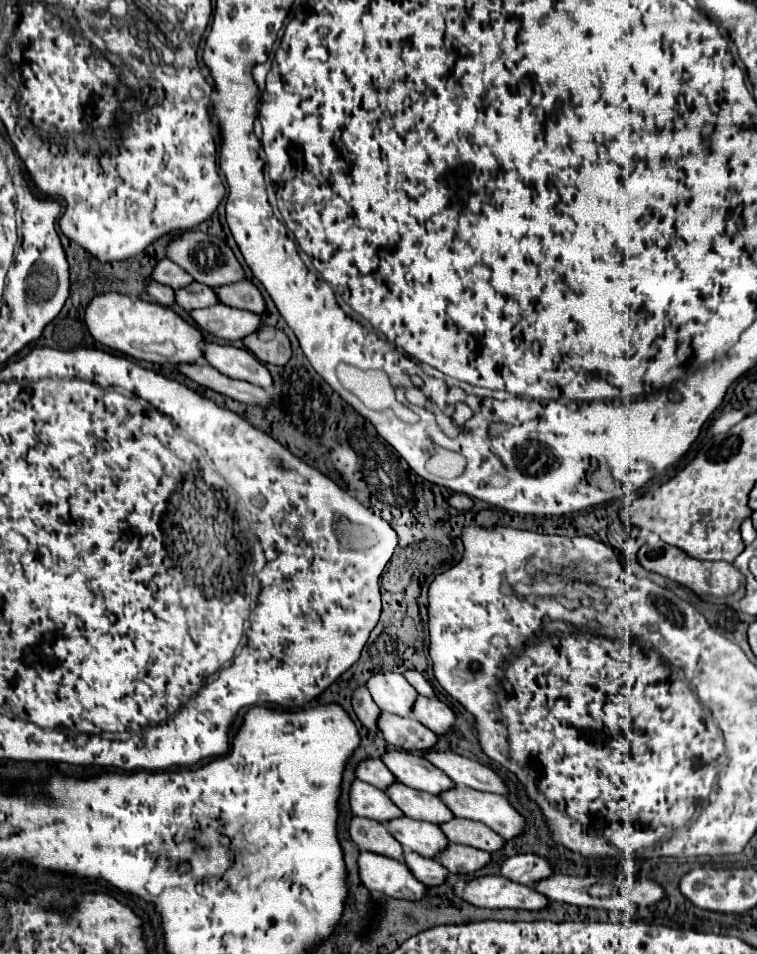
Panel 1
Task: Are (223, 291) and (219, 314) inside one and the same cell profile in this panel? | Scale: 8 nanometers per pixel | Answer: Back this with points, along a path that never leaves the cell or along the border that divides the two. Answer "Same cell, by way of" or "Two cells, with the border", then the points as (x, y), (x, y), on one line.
Two cells, with the border (219, 303), (225, 304), (226, 306), (232, 308), (239, 308), (240, 310), (254, 312), (254, 314), (261, 315)

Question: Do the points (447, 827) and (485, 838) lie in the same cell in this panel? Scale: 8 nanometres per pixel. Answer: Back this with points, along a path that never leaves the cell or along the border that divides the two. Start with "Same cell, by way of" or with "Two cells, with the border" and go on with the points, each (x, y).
Same cell, by way of (485, 833)

